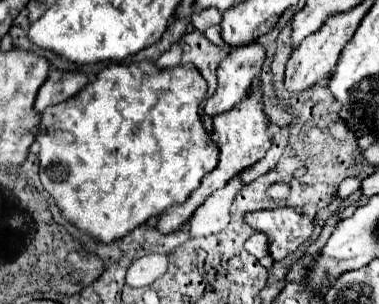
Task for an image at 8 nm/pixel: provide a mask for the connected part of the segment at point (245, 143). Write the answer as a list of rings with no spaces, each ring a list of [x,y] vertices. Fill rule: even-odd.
[[[255,81],[255,83],[251,85],[249,97],[247,97],[245,101],[241,101],[241,103],[239,103],[237,107],[233,107],[231,111],[227,111],[227,113],[223,113],[223,115],[217,115],[217,117],[213,119],[213,141],[215,141],[215,145],[219,147],[219,165],[215,167],[213,173],[209,173],[209,175],[201,181],[201,187],[195,189],[195,191],[189,195],[189,199],[187,199],[185,203],[169,207],[169,209],[159,217],[159,221],[157,221],[157,231],[163,233],[163,235],[169,235],[169,233],[181,229],[181,227],[191,219],[191,215],[195,213],[195,209],[201,207],[213,191],[225,187],[225,185],[229,183],[229,179],[233,179],[233,177],[239,175],[243,169],[247,169],[247,167],[251,167],[253,163],[257,163],[259,159],[263,159],[265,153],[267,153],[269,147],[271,147],[271,139],[267,137],[265,127],[267,127],[267,117],[265,117],[265,113],[263,113],[263,101],[261,101],[261,91],[259,91],[259,81]]]

